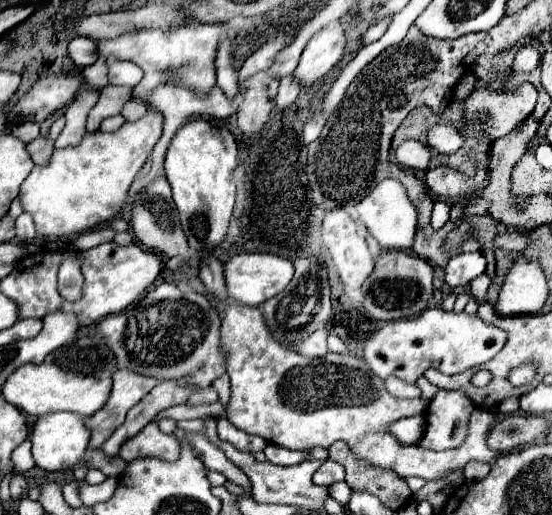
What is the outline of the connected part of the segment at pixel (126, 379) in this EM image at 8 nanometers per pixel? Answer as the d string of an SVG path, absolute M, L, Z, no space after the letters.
M119 369L113 375L113 389L105 407L85 419L85 425L91 429L89 451L101 447L103 441L107 441L125 421L127 411L137 405L157 383L159 381L153 381L153 377L141 377L137 373L129 373L129 369Z

